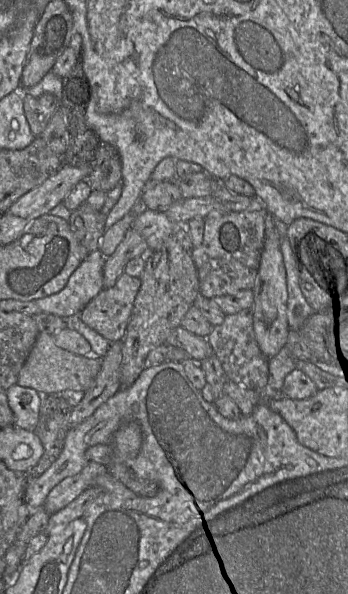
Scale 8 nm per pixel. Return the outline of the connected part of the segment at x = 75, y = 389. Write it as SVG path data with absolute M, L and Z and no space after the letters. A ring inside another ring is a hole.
M39 332L36 342L21 369L16 385L32 388L44 395L71 395L77 398L88 391L102 366L102 358L79 356L58 347L53 335Z

